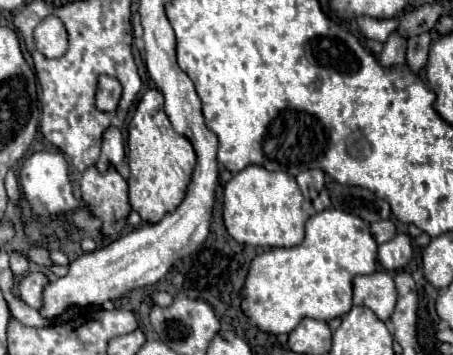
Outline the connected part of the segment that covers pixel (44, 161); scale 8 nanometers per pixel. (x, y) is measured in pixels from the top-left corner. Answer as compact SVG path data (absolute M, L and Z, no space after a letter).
M34 152L30 158L24 160L18 182L22 186L24 196L28 198L32 210L40 216L50 216L50 214L64 214L68 210L76 210L78 206L84 206L78 202L72 194L70 178L68 178L68 162L60 152Z

